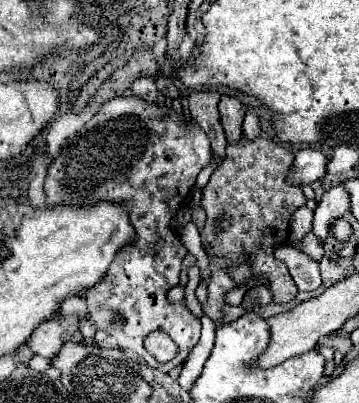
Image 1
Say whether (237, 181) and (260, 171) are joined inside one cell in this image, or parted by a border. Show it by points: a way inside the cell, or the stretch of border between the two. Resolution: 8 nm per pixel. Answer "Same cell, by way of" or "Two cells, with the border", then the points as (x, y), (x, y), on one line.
Same cell, by way of (254, 174)

